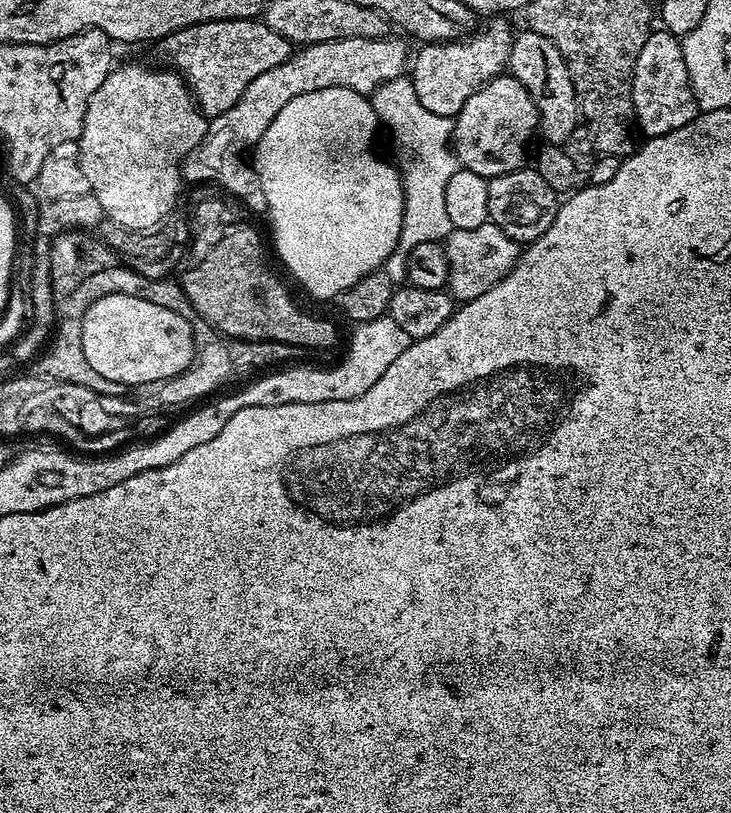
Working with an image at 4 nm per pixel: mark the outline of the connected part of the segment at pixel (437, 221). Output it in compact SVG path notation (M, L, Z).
M407 75L378 86L370 99L377 121L383 127L385 124L392 135L392 148L396 151L394 163L400 173L400 185L404 188L402 230L395 250L382 265L382 271L394 286L398 286L407 279L408 254L414 246L422 246L422 242L443 241L452 233L445 197L446 186L458 169L458 161L450 147L449 117L430 114L430 110L418 102L418 94L414 94L414 86Z

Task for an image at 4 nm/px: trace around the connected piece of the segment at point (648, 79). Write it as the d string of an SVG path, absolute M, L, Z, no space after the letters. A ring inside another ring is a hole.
M654 30L646 38L646 46L642 46L638 62L634 62L632 105L639 131L648 138L670 134L698 115L690 74L686 70L686 58L682 54L680 40L671 32Z

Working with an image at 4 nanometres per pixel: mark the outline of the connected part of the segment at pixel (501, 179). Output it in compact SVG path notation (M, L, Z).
M525 166L507 172L501 176L493 176L488 180L489 210L488 220L499 226L512 240L521 246L527 246L537 240L554 222L561 201L546 182L537 174L535 167Z

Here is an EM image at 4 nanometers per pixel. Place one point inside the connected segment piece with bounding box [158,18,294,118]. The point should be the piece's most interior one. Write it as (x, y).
(217, 59)

